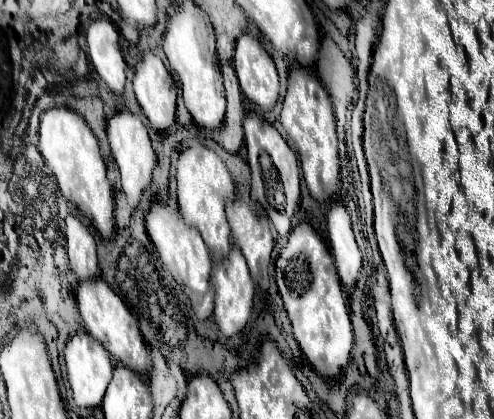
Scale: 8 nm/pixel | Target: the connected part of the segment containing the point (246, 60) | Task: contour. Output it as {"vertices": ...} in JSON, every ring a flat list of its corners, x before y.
{"vertices":[[252,34,240,36,234,54,234,70,242,94,262,112,270,112,280,92,278,72,268,52]]}

